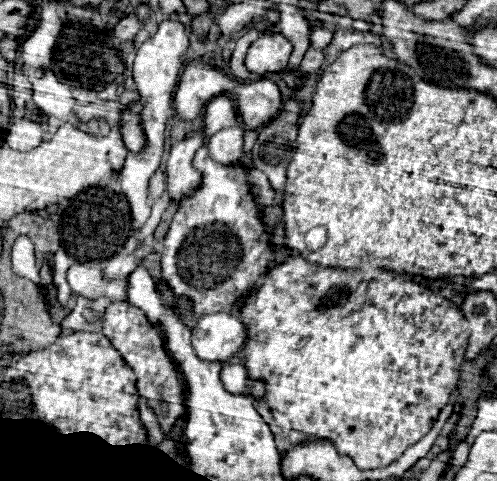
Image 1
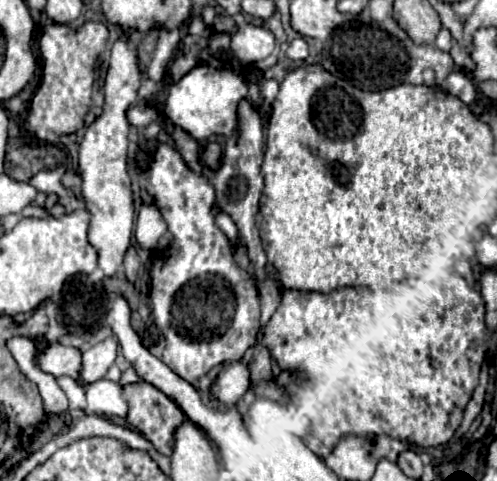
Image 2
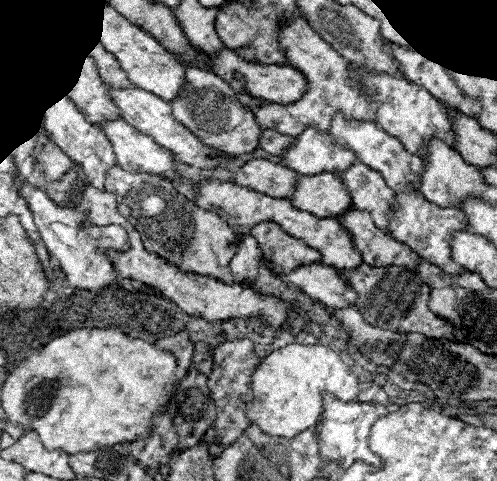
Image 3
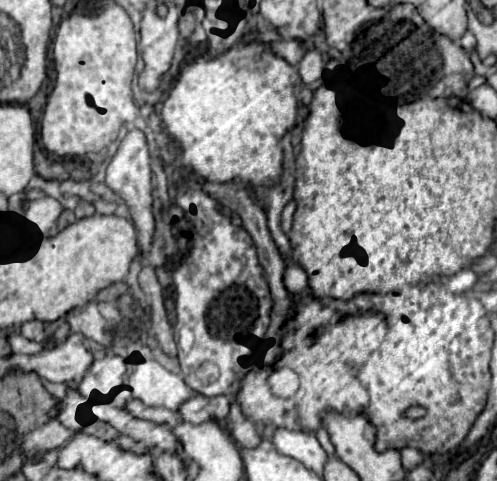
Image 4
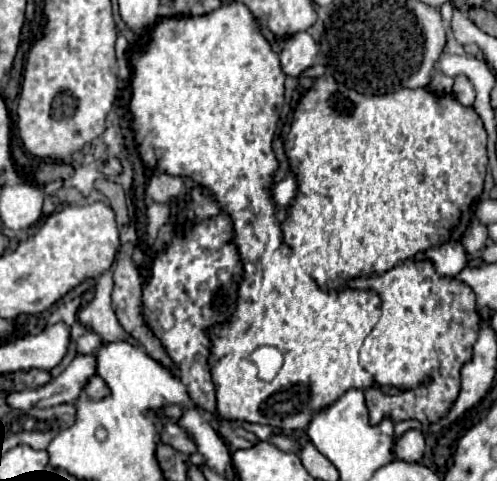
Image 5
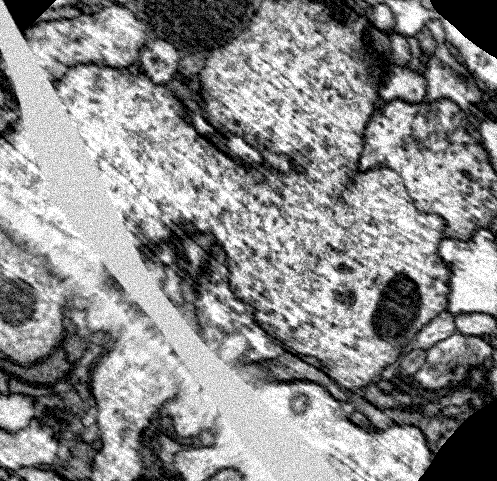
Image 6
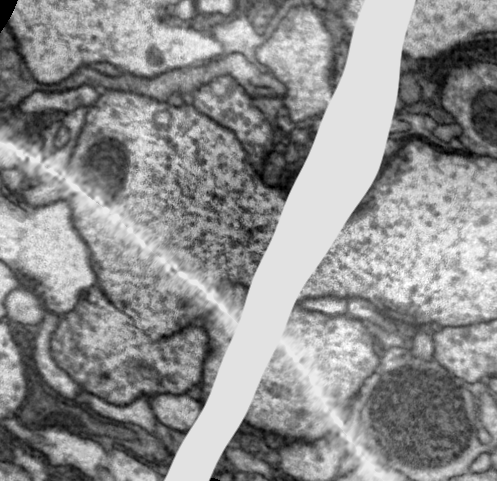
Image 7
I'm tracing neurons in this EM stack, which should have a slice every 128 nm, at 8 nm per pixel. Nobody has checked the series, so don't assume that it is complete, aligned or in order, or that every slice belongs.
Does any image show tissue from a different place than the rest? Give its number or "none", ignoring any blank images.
3

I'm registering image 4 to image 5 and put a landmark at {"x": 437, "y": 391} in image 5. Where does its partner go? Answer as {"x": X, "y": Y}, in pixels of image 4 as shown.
{"x": 453, "y": 407}

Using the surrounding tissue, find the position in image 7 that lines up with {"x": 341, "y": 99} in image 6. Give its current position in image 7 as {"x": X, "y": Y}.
{"x": 269, "y": 387}

